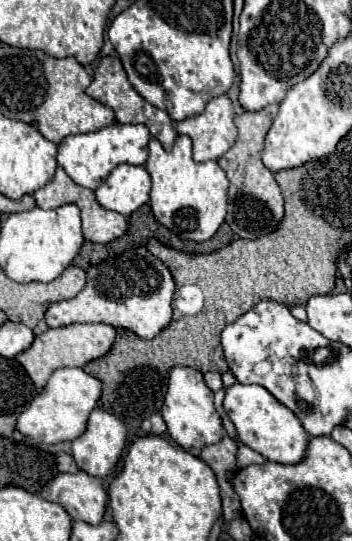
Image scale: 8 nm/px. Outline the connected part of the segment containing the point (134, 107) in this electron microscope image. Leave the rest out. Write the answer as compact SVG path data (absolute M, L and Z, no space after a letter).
M104 56L104 58L100 60L100 64L98 64L98 68L96 68L96 72L94 72L94 80L92 80L92 84L86 88L86 92L88 92L88 96L96 98L98 102L110 106L110 108L114 110L118 122L122 122L122 124L144 124L144 126L150 128L150 134L152 134L156 140L160 140L160 144L164 144L164 148L172 148L172 146L174 146L174 140L178 138L178 132L176 132L176 128L172 126L172 118L170 118L164 110L160 110L160 108L152 106L150 102L146 102L146 100L132 88L132 84L128 82L126 72L124 72L122 62L120 62L118 56Z

